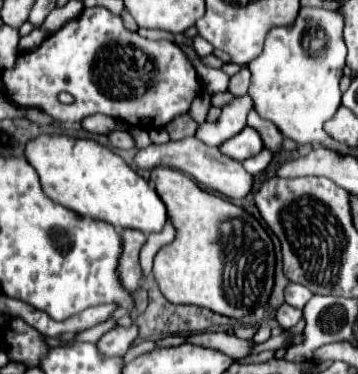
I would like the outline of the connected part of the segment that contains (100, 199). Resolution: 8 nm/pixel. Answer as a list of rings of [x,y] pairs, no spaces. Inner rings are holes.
[[[39,136],[29,142],[25,156],[35,166],[43,192],[69,210],[109,222],[119,230],[133,228],[145,234],[163,230],[167,210],[155,188],[105,146],[69,136]]]

